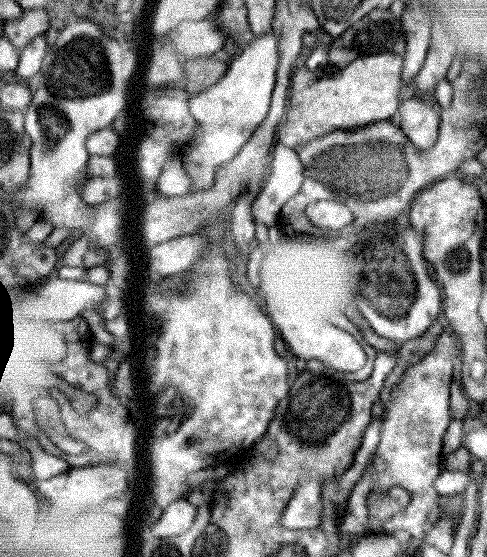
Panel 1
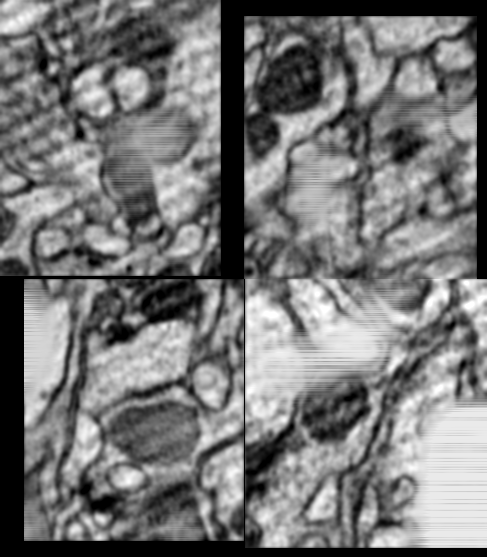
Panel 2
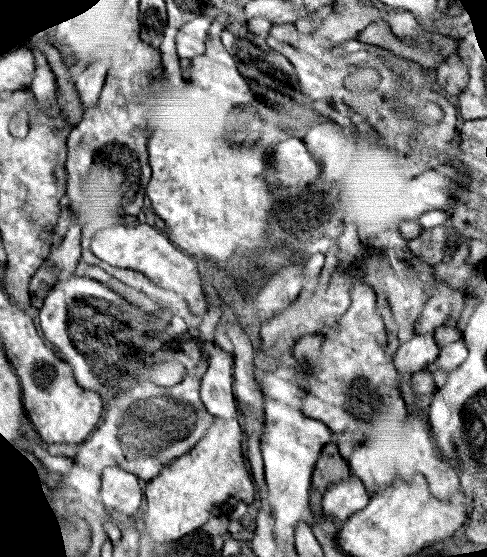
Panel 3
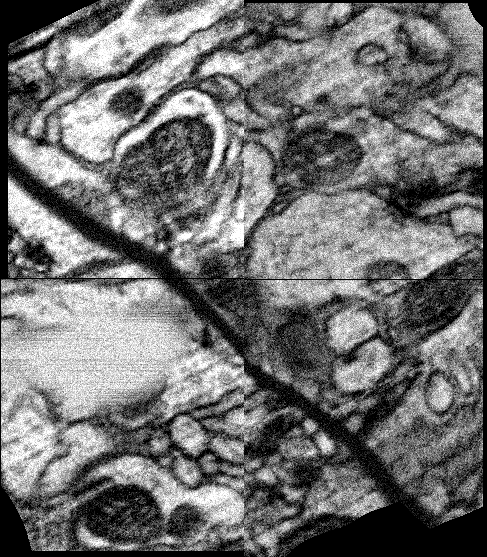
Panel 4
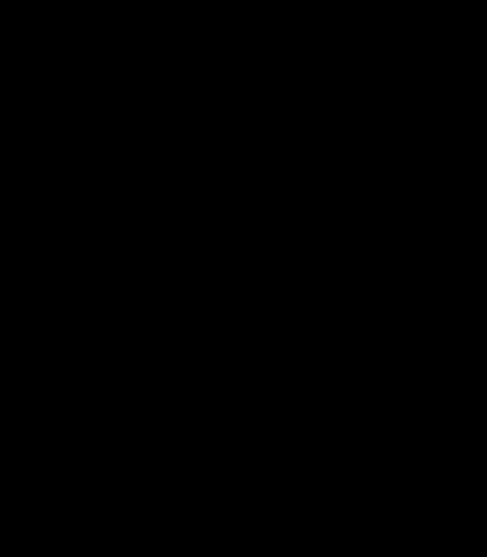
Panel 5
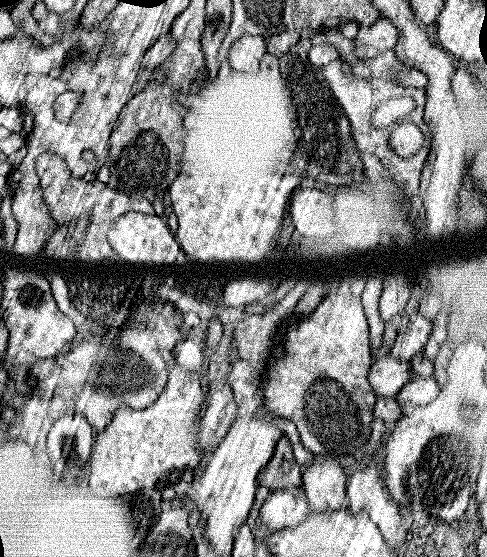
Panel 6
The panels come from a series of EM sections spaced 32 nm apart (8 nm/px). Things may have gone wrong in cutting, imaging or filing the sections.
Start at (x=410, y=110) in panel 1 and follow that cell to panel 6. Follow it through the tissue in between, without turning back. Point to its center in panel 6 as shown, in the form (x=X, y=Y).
(x=69, y=444)

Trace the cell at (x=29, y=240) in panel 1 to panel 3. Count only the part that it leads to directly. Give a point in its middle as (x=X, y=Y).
(x=478, y=251)

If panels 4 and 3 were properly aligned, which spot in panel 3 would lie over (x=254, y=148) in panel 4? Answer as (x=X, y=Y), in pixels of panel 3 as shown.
(x=97, y=242)

